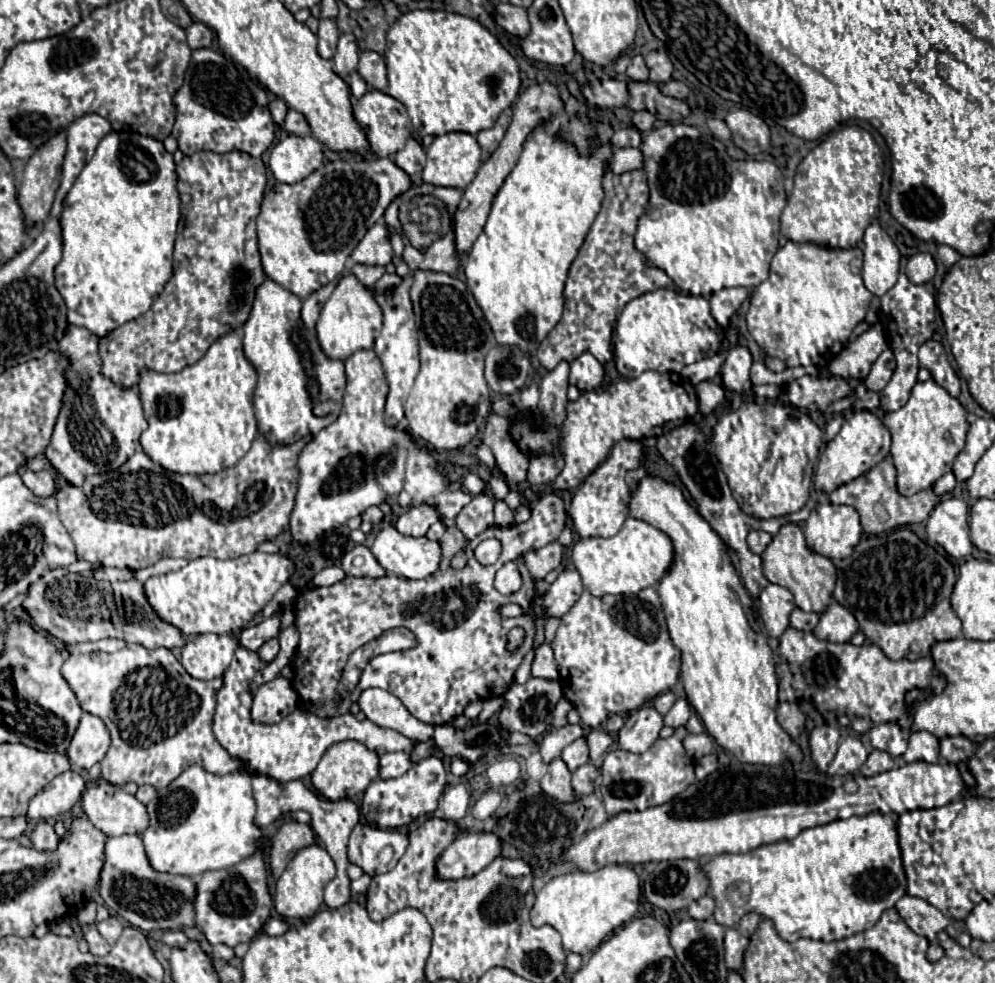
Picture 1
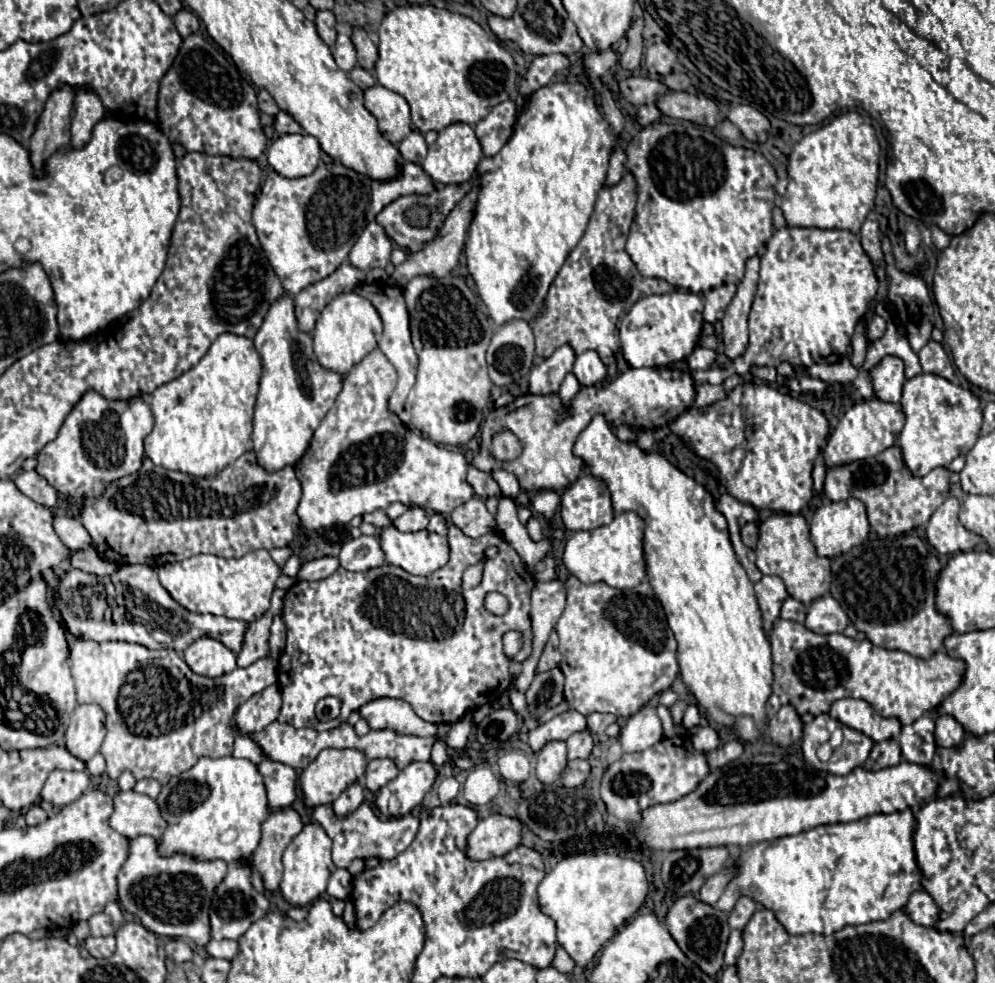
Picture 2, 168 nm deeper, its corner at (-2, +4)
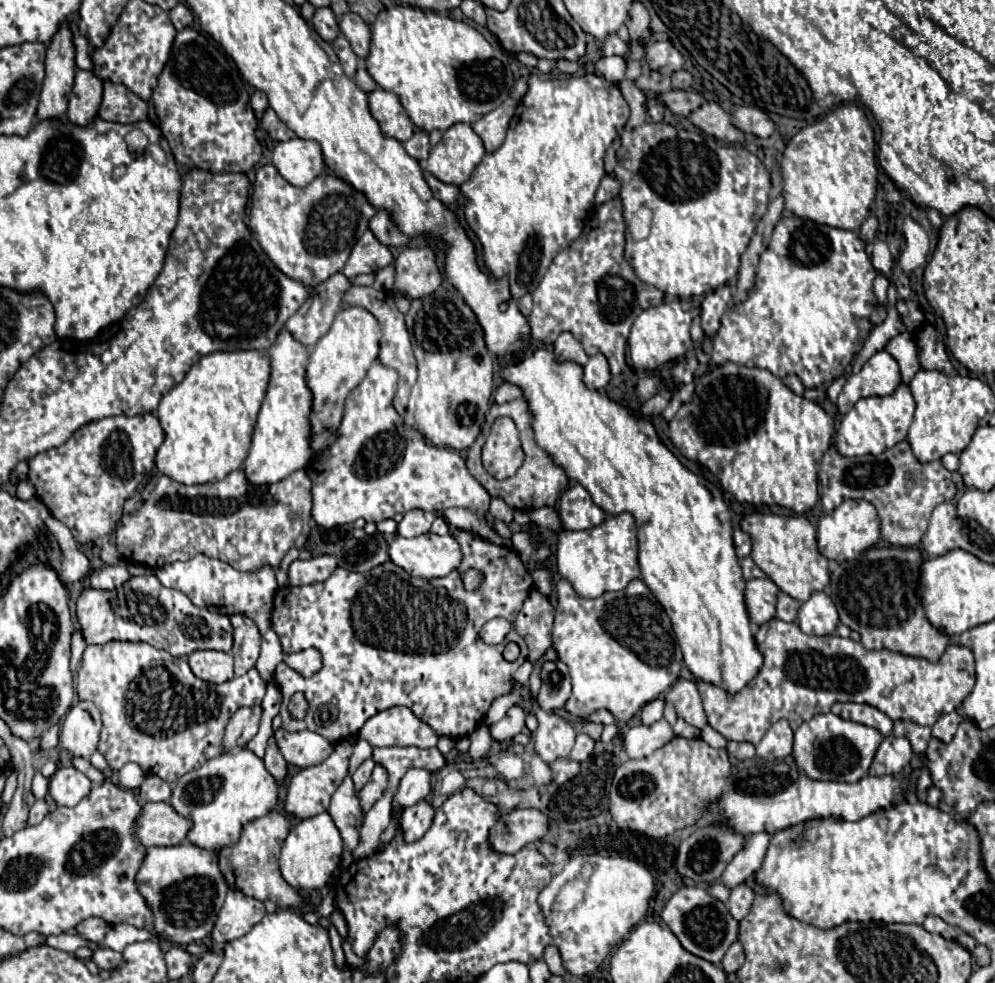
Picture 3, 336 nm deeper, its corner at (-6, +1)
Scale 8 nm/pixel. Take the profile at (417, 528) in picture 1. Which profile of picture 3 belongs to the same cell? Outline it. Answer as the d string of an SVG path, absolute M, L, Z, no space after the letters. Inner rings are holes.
M413 509L409 513L405 513L403 521L399 523L399 535L403 535L403 537L417 537L417 535L428 533L436 517L434 512Z

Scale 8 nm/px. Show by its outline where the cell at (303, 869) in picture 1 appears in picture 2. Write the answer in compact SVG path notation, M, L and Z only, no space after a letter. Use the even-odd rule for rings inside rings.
M307 824L301 834L297 834L293 838L293 842L287 846L285 854L283 854L283 880L279 884L281 896L293 904L293 906L309 906L313 904L313 900L317 900L325 888L327 888L327 880L331 876L331 872L335 870L333 862L331 862L331 840L325 834L325 830L319 824Z

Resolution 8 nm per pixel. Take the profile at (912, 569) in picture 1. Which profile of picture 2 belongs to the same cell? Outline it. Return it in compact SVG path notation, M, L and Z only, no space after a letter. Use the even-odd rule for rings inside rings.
M917 534L869 538L851 552L833 558L831 596L875 646L929 658L941 648L943 638L953 634L951 622L935 606L935 584L941 568L937 556Z

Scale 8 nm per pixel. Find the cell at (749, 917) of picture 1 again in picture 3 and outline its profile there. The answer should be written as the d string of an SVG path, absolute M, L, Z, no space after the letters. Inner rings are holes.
M741 883L741 885L737 885L737 887L731 889L727 907L729 907L731 915L733 915L737 921L741 921L741 919L749 913L751 903L753 903L753 897L755 897L753 889L751 889L749 885L745 885L745 883Z

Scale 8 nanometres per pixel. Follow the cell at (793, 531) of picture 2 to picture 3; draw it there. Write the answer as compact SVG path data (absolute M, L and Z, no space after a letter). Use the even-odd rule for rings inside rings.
M751 513L741 519L741 529L751 537L753 561L783 593L797 601L805 601L813 591L823 591L829 585L827 559L819 553L815 527L805 517Z

